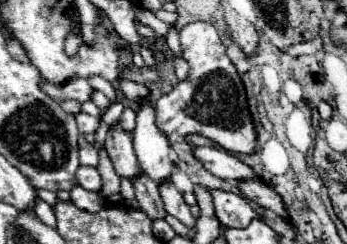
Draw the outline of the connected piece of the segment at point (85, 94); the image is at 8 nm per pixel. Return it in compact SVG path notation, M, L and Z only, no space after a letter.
M72 79L72 83L66 83L64 87L56 87L48 81L42 81L42 87L44 91L48 91L48 95L52 95L54 99L76 99L80 103L84 101L90 101L92 99L92 85L86 81L86 79Z

